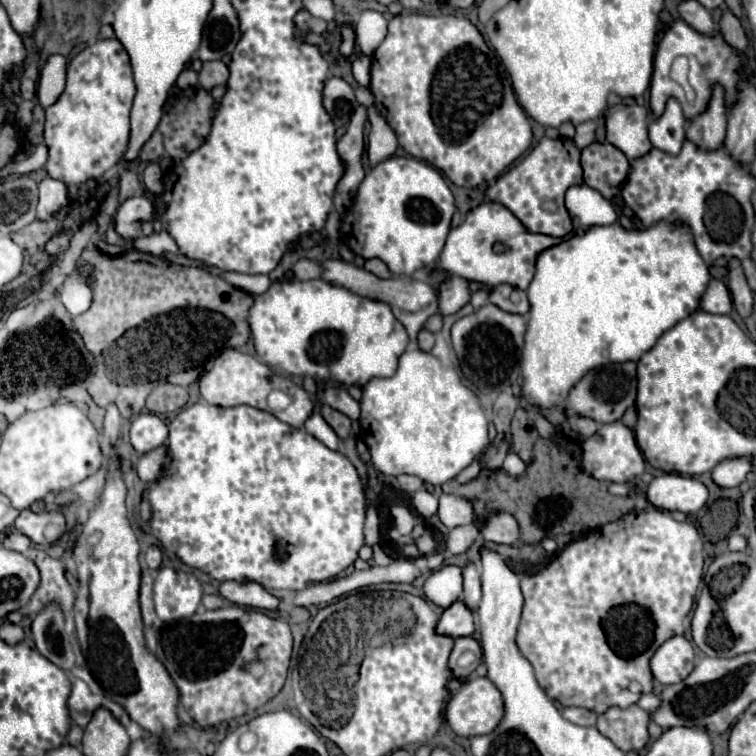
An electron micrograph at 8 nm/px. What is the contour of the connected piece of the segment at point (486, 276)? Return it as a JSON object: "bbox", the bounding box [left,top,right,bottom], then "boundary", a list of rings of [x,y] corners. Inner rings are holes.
{"bbox":[438,203,560,289],"boundary":[[[482,203],[474,211],[470,211],[464,219],[464,223],[456,229],[450,231],[446,247],[440,255],[438,269],[444,269],[448,273],[460,275],[466,281],[482,281],[492,287],[508,283],[516,289],[528,289],[532,277],[534,277],[534,267],[536,267],[536,257],[558,245],[560,239],[554,237],[544,237],[538,233],[528,233],[508,209],[504,209],[500,203]],[[500,241],[510,247],[506,253],[494,253],[492,245]]]}

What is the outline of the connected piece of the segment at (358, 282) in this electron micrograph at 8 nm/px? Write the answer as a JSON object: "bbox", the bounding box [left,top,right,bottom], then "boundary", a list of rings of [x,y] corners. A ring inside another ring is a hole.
{"bbox":[320,259,438,337],"boundary":[[[326,259],[326,261],[320,261],[320,267],[322,267],[322,279],[332,283],[332,285],[338,285],[338,287],[344,287],[360,297],[366,297],[366,299],[372,299],[372,301],[382,301],[386,303],[394,317],[406,327],[406,331],[410,333],[410,337],[418,335],[418,331],[422,329],[422,325],[426,323],[426,319],[434,313],[438,313],[438,297],[434,293],[434,289],[424,283],[424,281],[416,281],[416,279],[406,279],[406,277],[396,277],[396,279],[378,279],[376,275],[352,265],[352,263],[344,263],[340,259]]]}

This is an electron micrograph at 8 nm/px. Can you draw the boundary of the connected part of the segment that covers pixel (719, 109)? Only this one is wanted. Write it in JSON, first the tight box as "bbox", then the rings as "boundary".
{"bbox":[686,87,726,151],"boundary":[[[714,87],[712,101],[700,117],[692,119],[686,129],[686,139],[698,145],[700,149],[716,151],[724,145],[726,137],[726,105],[724,105],[724,89]]]}

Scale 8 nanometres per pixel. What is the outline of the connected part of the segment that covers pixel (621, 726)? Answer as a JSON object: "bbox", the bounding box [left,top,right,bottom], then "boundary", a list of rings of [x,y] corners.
{"bbox":[596,705,650,751],"boundary":[[[638,705],[626,709],[610,707],[598,715],[596,729],[608,737],[620,751],[640,751],[648,743],[648,723],[650,715]]]}

